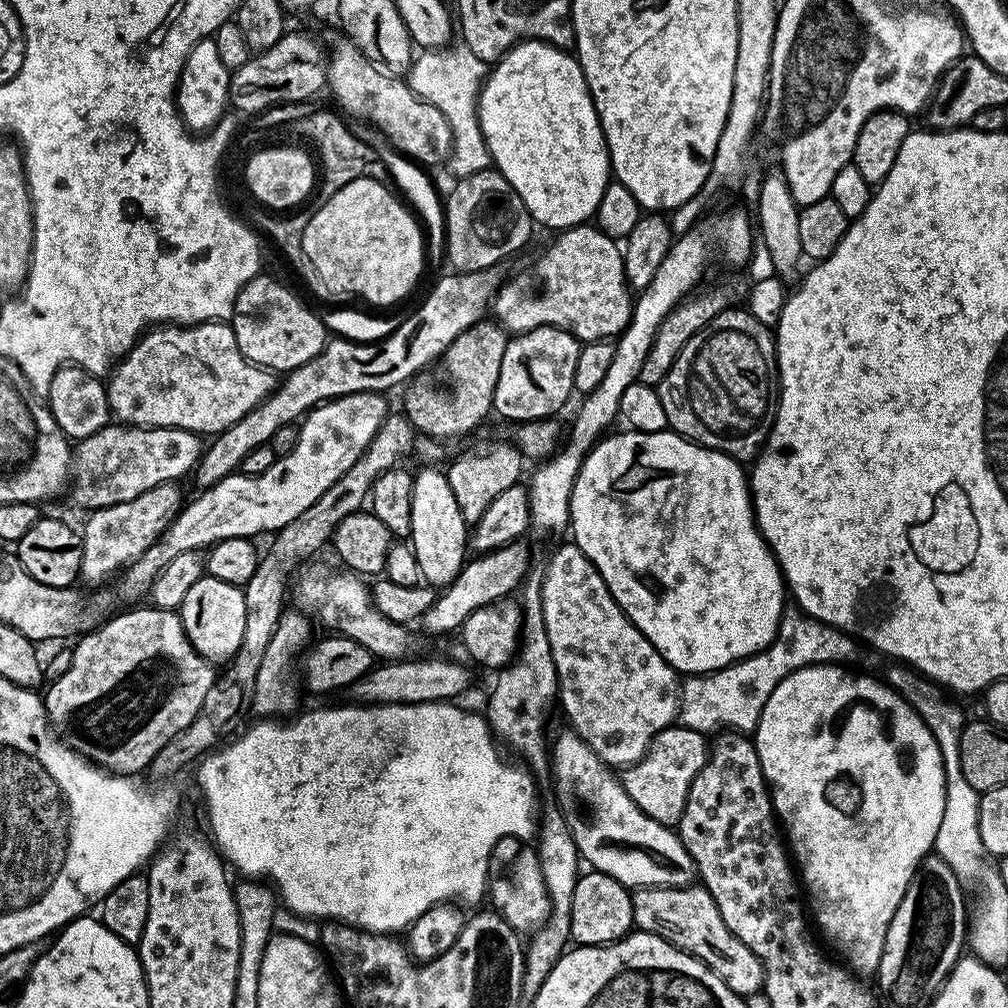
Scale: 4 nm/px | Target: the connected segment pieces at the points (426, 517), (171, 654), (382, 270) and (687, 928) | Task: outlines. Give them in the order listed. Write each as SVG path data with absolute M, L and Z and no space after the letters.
M424 466L419 473L415 473L412 481L412 534L410 543L414 554L418 558L420 575L429 585L447 586L452 583L452 579L459 574L461 568L466 563L464 548L470 544L470 528L465 524L462 514L458 510L458 502L454 502L454 490L450 490L450 482L443 471L440 472L436 466Z
M132 606L129 612L120 612L117 616L110 617L109 620L107 617L103 623L93 628L91 632L83 633L75 641L75 644L77 643L76 649L72 652L72 661L69 662L68 669L52 685L50 685L51 683L47 685L47 688L49 687L48 693L45 691L42 696L44 709L48 715L48 722L52 731L64 743L69 744L79 756L85 756L87 760L91 760L98 767L118 776L136 776L143 773L154 756L162 749L162 746L166 746L176 735L182 734L194 722L196 716L202 713L206 694L218 681L217 665L213 661L207 660L202 654L198 654L198 650L194 650L190 638L184 632L179 615L173 609L157 608L155 606L147 606L148 608L136 607L140 606Z
M368 174L357 175L346 186L335 189L329 195L332 197L316 213L313 211L309 215L302 246L329 293L349 292L352 296L361 296L364 299L361 301L369 305L389 306L398 303L415 286L420 271L426 265L426 236L417 217L401 203L387 183L384 185L382 181L371 180L364 175Z
M689 886L686 888L637 888L632 892L632 909L634 910L633 925L641 932L649 932L666 942L670 942L675 948L683 948L685 952L701 960L706 967L734 994L743 996L755 996L764 987L764 967L762 962L741 940L722 922L722 914L718 914L718 906L712 895L703 886Z

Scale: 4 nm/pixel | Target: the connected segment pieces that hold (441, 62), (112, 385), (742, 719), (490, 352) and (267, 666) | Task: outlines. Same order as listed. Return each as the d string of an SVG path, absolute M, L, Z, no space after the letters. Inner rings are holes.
M456 42L451 46L421 51L406 73L410 90L414 90L418 98L430 102L430 106L442 110L442 118L446 118L450 126L452 152L448 155L446 169L456 180L465 180L470 178L470 174L486 172L493 167L492 155L480 129L478 114L480 89L484 87L489 71L485 61L479 60L462 42Z
M228 322L187 326L156 326L145 331L123 360L115 365L106 387L111 415L125 426L181 428L197 434L219 434L246 418L271 392L276 391L277 373L250 363L236 344Z
M795 606L785 607L780 629L770 647L747 656L745 660L737 660L734 664L719 668L717 672L688 674L683 677L680 685L679 723L705 734L716 734L721 730L755 733L762 706L766 706L766 698L774 694L774 686L778 686L782 678L794 670L807 668L810 664L856 666L852 664L858 663L860 656L868 664L878 659L877 653L871 647L862 647L856 637L805 616Z
M481 320L463 331L443 354L444 376L450 389L437 391L432 388L428 374L417 375L408 386L402 407L415 431L429 439L456 438L472 431L488 414L490 416L508 341L507 331L499 324Z
M285 611L274 630L273 638L266 647L262 657L262 664L258 667L258 674L254 682L251 711L260 718L288 718L301 707L298 680L292 677L292 667L297 667L298 657L307 649L312 636L312 624L303 611ZM296 684L297 688L296 689ZM297 707L297 708L296 708ZM296 708L296 709L295 709Z

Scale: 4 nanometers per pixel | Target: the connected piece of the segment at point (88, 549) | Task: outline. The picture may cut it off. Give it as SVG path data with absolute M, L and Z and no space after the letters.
M176 482L154 486L154 490L138 494L138 498L130 498L130 502L118 502L114 506L95 509L82 527L79 579L88 584L100 584L110 579L119 568L124 570L132 565L153 542L160 539L160 535L180 512L186 500L186 496L180 493L180 487Z

